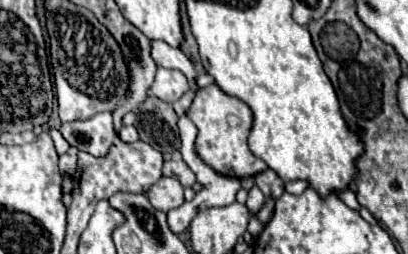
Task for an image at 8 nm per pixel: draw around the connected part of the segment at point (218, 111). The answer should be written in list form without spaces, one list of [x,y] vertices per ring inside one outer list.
[[[209,85],[209,87],[197,91],[197,95],[191,103],[191,109],[187,111],[187,117],[199,129],[199,135],[195,141],[199,157],[207,165],[211,165],[217,173],[241,179],[241,177],[257,175],[267,169],[267,165],[261,159],[257,159],[247,147],[247,137],[249,137],[249,131],[253,125],[253,113],[251,113],[249,105],[245,105],[241,99],[223,93],[217,85]]]

